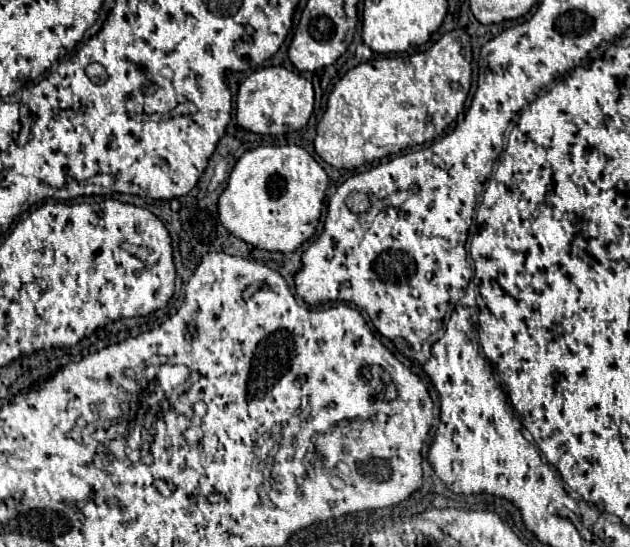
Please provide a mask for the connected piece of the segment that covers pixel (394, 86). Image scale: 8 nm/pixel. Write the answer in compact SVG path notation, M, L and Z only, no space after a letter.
M462 29L448 31L430 49L408 57L408 65L400 57L380 57L350 69L328 97L326 111L318 123L314 149L336 169L356 169L376 159L400 153L412 145L432 141L440 135L464 109L464 101L472 87L472 47L470 37Z

